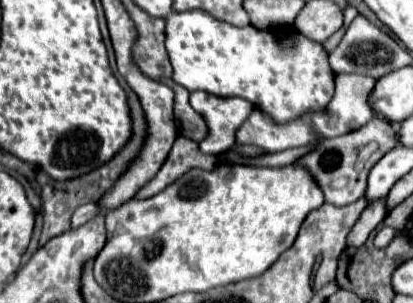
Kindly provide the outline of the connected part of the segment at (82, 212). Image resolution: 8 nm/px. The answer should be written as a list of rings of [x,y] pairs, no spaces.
[[[90,202],[90,204],[84,204],[84,206],[80,206],[78,210],[76,210],[76,214],[71,218],[71,229],[76,229],[82,222],[86,222],[86,220],[92,220],[96,214],[98,214],[100,210],[100,206],[98,206],[98,202]]]

